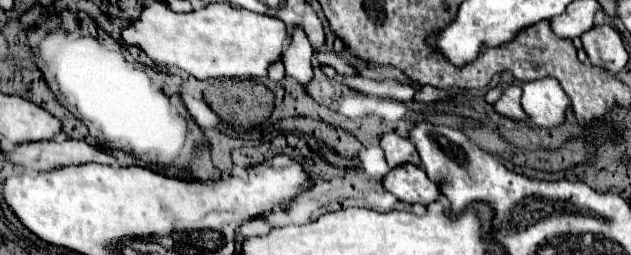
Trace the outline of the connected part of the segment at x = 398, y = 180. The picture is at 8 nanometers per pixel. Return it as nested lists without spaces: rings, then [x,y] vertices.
[[[403,164],[389,170],[389,174],[383,180],[383,186],[389,192],[393,192],[401,202],[409,204],[427,206],[441,196],[439,186],[427,178],[425,170],[413,164]]]

